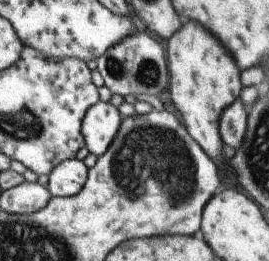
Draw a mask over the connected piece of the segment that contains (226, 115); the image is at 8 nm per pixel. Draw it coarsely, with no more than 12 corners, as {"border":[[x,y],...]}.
{"border":[[236,97],[220,114],[221,142],[236,150],[246,112]]}

